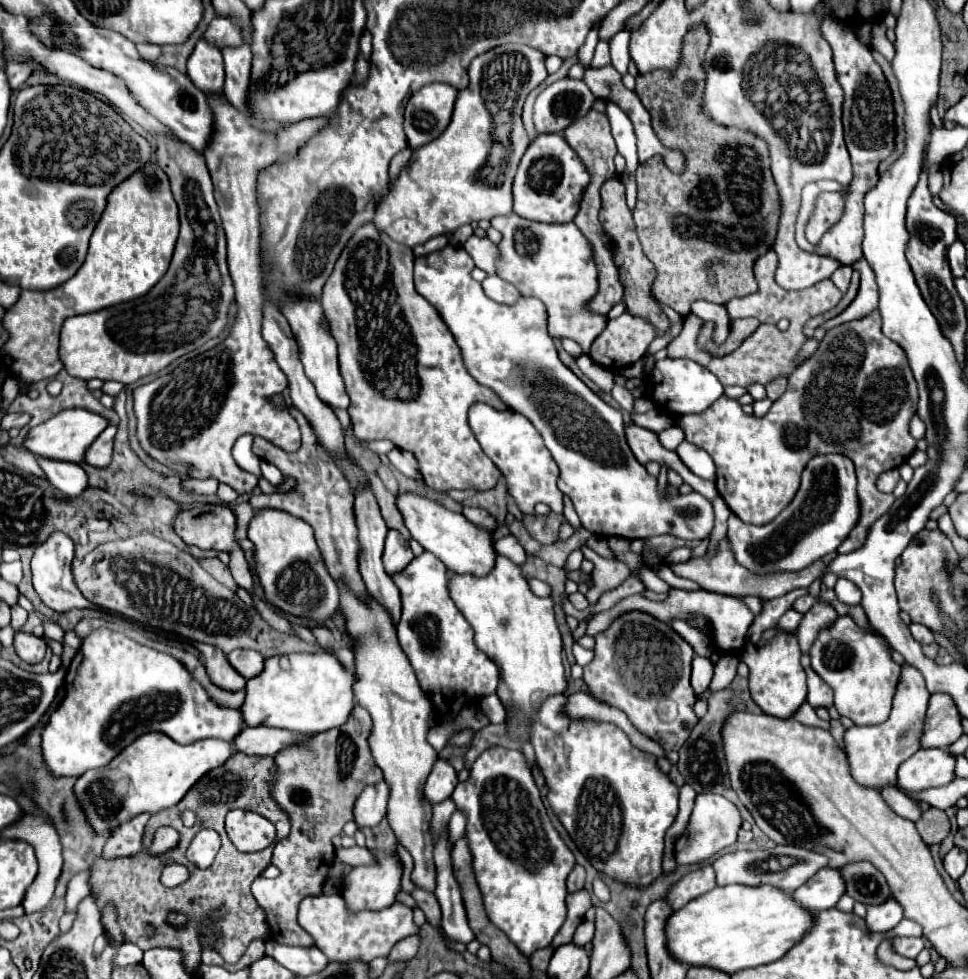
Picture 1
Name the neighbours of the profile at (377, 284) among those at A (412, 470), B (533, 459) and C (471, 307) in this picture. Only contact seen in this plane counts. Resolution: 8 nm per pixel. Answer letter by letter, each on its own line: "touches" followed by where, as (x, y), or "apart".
A: touches (413, 455)
B: touches (475, 435)
C: touches (453, 337)

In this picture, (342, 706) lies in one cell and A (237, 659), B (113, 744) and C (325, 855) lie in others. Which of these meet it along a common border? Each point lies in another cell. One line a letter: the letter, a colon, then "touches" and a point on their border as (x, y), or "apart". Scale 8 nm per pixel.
A: touches (259, 672)
B: touches (241, 715)
C: touches (333, 727)

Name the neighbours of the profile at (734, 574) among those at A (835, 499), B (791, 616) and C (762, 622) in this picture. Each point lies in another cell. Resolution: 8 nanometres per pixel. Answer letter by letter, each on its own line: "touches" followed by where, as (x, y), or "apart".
A: touches (774, 571)
B: apart
C: touches (785, 593)

